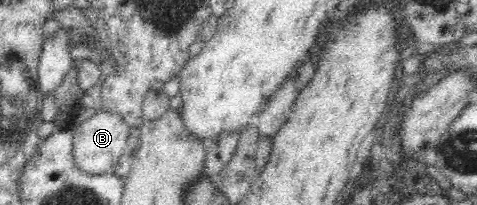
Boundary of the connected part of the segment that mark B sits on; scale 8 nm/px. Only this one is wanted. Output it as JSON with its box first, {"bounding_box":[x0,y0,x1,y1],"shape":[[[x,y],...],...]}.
{"bounding_box":[73,110,130,174],"shape":[[[97,110],[89,119],[73,127],[73,155],[78,169],[91,174],[111,174],[117,159],[128,151],[130,127],[121,114],[111,110]]]}

